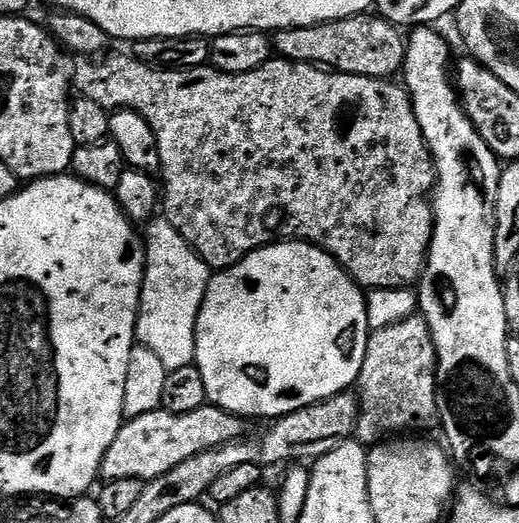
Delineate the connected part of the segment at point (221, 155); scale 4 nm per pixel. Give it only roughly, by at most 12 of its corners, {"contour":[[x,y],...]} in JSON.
{"contour":[[136,56],[72,85],[159,144],[209,265],[310,242],[420,283],[433,153],[404,85]]}

